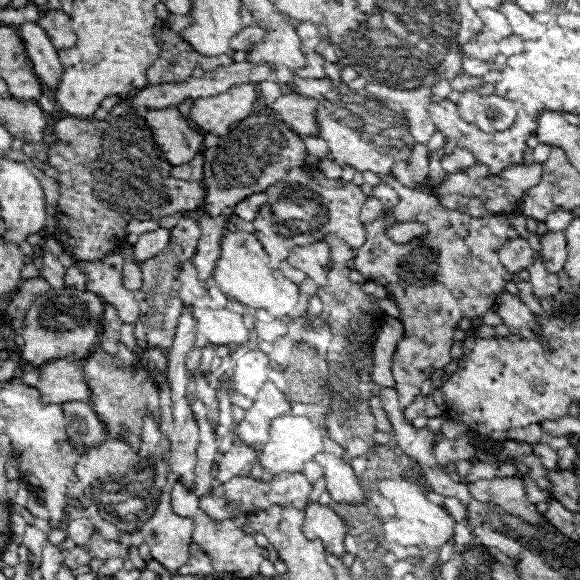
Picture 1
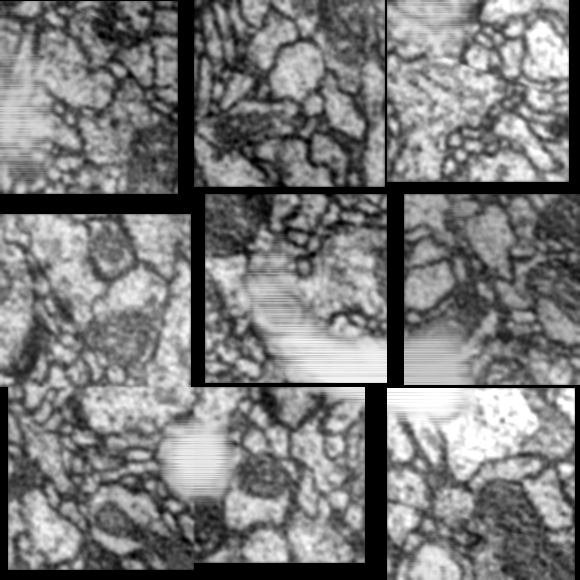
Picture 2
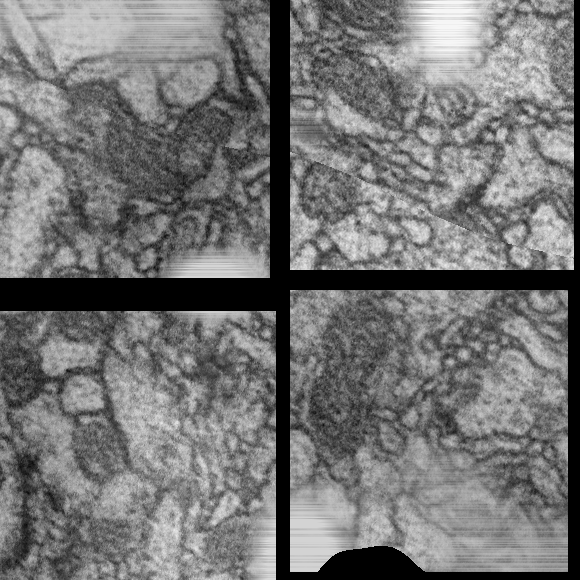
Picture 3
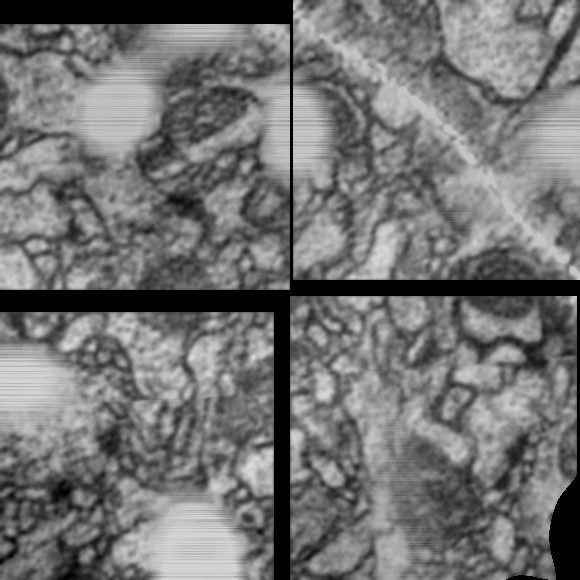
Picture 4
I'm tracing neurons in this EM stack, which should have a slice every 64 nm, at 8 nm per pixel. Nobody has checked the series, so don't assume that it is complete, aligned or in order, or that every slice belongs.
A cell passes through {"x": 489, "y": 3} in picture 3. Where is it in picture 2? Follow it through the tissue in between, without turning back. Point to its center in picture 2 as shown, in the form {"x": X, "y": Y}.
{"x": 314, "y": 201}

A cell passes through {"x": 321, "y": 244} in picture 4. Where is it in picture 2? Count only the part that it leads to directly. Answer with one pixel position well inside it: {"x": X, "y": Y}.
{"x": 61, "y": 65}

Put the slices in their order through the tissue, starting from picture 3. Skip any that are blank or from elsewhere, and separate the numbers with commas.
3, 2, 1, 4

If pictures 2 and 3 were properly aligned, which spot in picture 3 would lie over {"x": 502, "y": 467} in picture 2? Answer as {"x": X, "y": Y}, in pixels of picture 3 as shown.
{"x": 98, "y": 65}

